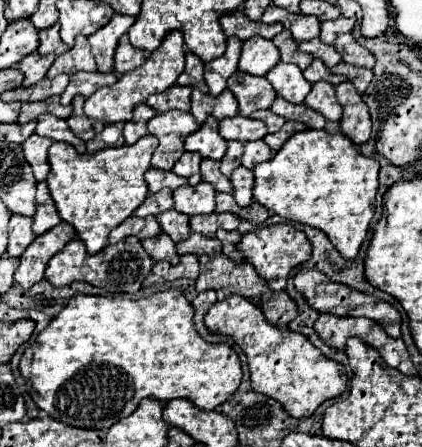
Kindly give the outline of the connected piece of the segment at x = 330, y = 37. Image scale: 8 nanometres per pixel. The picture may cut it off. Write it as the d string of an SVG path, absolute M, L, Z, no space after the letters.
M339 17L335 21L323 21L321 23L321 35L319 35L319 39L323 43L333 43L339 35L349 33L353 29L353 25L355 25L355 17L351 17L351 19Z

